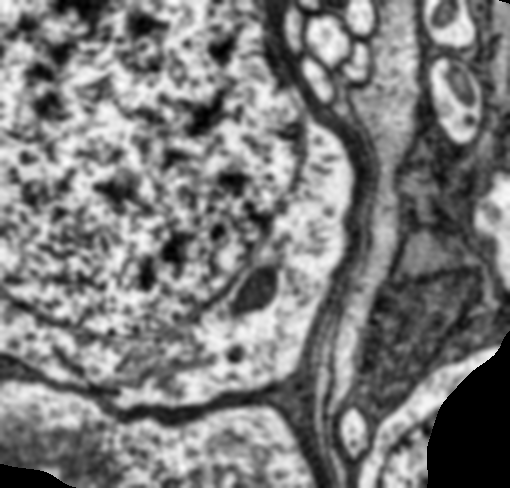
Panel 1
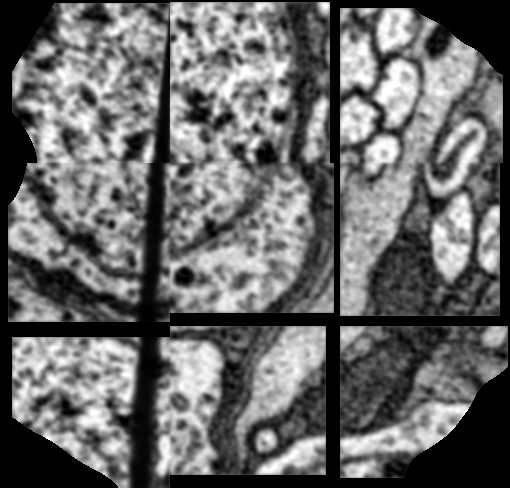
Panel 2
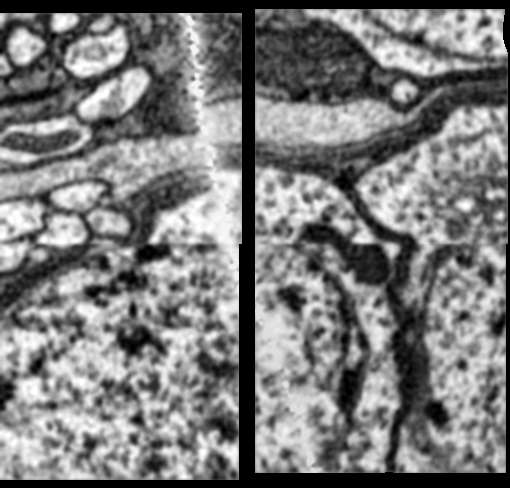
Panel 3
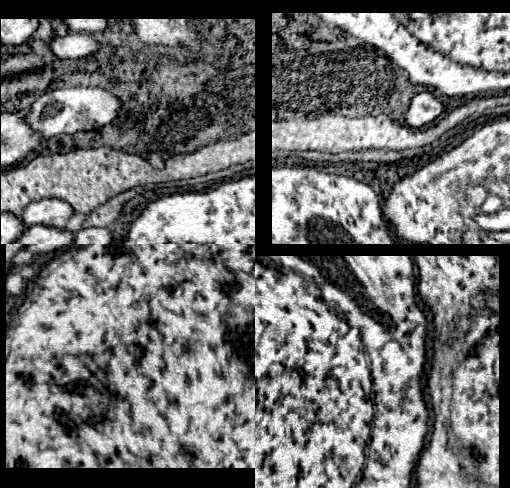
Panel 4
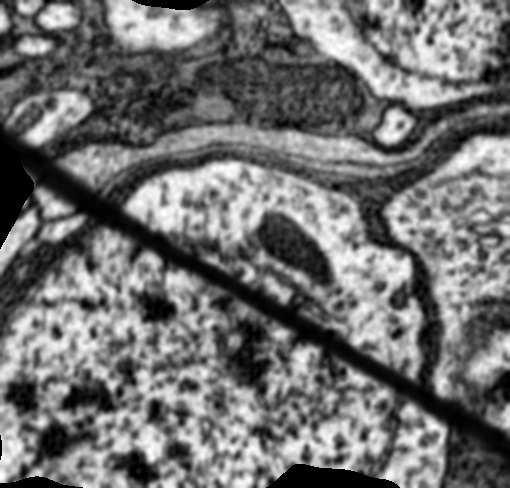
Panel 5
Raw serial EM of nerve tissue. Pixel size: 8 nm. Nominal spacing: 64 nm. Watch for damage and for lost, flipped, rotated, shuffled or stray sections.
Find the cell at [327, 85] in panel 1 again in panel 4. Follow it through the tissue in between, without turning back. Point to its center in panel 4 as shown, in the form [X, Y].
[89, 241]

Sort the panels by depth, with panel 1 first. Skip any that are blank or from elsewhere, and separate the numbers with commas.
1, 5, 4, 3, 2

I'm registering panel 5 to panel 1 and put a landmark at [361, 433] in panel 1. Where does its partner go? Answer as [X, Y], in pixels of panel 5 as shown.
[389, 118]

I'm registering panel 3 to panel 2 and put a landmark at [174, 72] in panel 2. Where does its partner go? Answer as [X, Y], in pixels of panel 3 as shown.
[124, 379]

